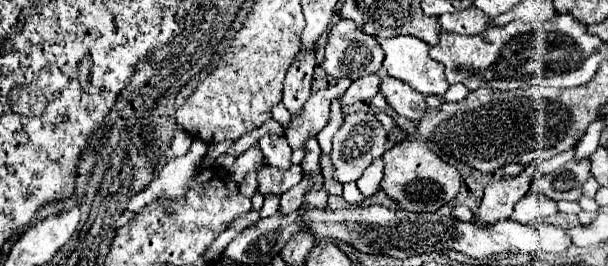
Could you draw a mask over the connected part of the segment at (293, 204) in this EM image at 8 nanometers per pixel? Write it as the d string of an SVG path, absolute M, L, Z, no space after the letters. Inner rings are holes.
M303 176L303 180L301 180L297 186L289 188L289 190L281 196L281 210L279 210L279 212L289 214L289 212L299 210L301 204L303 204L303 196L307 194L307 188L311 188L311 176Z

